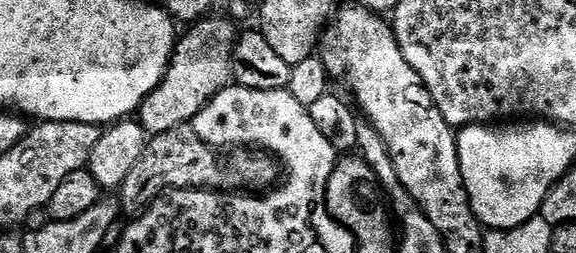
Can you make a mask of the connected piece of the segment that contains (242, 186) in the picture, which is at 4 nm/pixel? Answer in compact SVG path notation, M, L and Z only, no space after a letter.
M192 124L175 127L175 131L163 131L163 135L150 137L139 163L119 190L120 212L126 218L136 219L155 203L155 199L170 189L207 189L210 191L269 191L282 180L283 169L276 157L268 151L256 153L253 147L242 147L228 154L224 161L210 142L195 135Z

